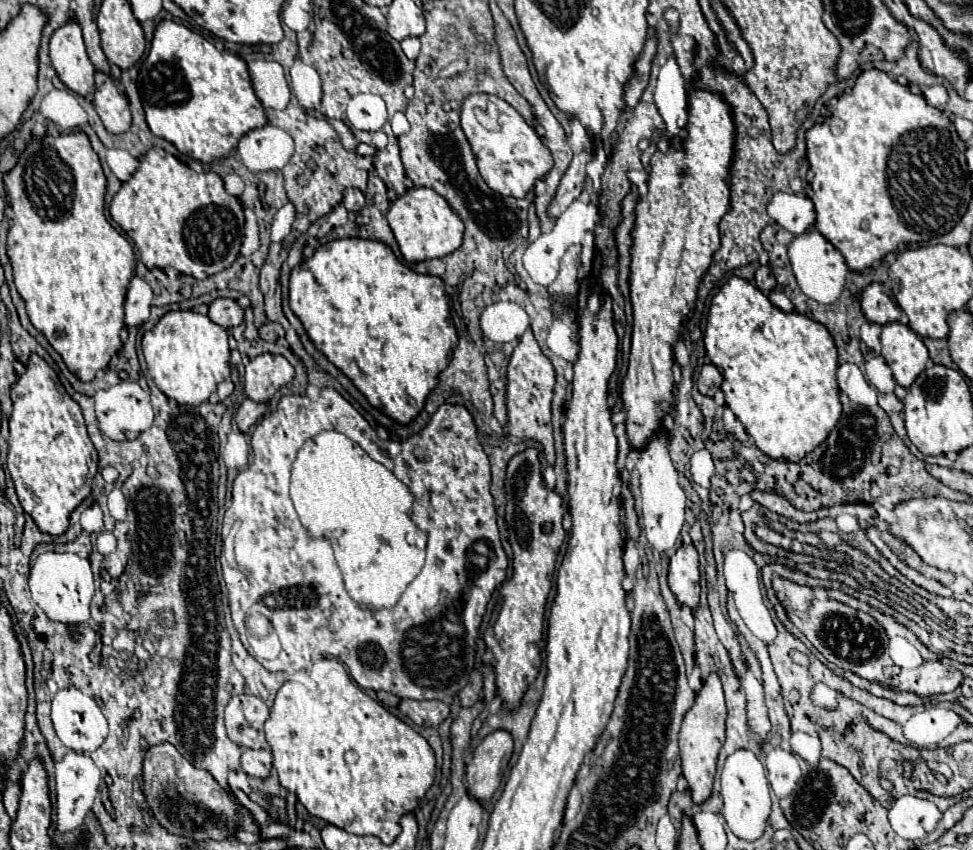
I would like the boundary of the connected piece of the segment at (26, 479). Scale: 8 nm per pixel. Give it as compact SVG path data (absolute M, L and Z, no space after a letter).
M31 355L27 371L15 381L11 389L13 413L9 419L9 455L7 465L11 479L17 489L17 497L27 515L33 517L39 531L49 535L63 535L69 527L69 515L79 507L79 503L91 493L93 477L97 475L97 451L93 449L91 439L87 437L83 413L75 401L65 397L57 373L37 355Z

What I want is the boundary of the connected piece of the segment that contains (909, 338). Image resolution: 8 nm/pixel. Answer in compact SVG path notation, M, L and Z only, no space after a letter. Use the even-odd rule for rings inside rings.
M887 323L881 329L881 355L891 367L897 385L905 389L909 389L929 361L923 339L901 323Z

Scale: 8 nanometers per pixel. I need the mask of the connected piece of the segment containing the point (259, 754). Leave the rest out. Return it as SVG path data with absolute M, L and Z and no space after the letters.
M243 749L241 751L241 769L249 777L267 777L271 769L271 753L265 749Z

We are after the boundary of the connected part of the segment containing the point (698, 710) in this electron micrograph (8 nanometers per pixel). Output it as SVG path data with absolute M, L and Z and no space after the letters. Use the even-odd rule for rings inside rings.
M711 673L705 683L701 693L695 697L693 707L683 719L681 733L679 733L679 749L681 749L681 767L683 767L683 777L689 785L691 799L695 805L701 805L711 797L713 791L713 777L715 777L715 767L717 767L717 757L725 741L725 699L723 699L723 687L721 681L715 673Z

